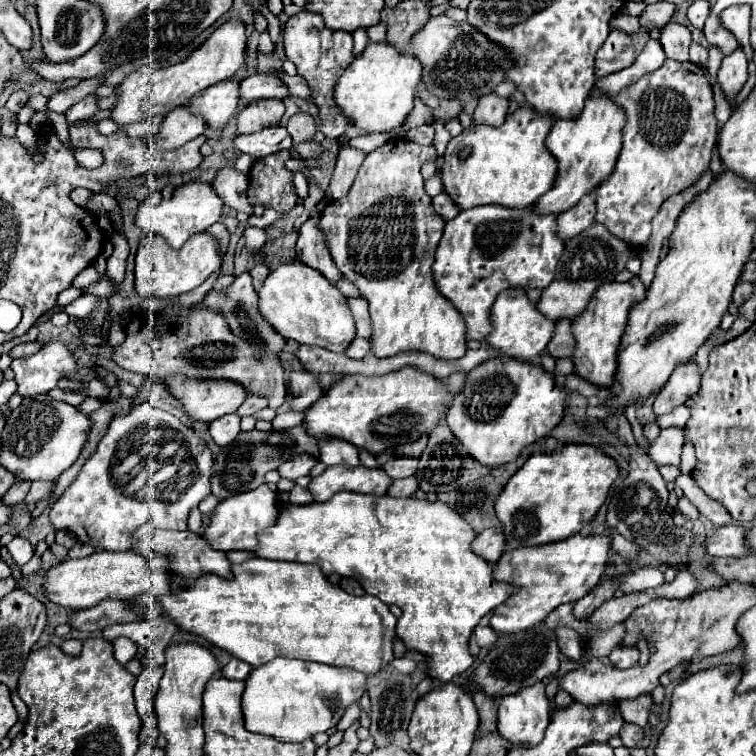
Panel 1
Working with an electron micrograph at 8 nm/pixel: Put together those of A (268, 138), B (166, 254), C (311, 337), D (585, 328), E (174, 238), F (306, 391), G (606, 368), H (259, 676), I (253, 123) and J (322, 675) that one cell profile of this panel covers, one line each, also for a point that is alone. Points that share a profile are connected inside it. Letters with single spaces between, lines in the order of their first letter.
A
B
C
D G
E
F
H J
I

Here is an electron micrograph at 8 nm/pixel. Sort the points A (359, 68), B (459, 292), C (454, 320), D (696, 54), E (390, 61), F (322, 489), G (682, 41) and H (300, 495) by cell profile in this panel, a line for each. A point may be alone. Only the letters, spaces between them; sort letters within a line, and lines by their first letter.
A E
B
C
D
F
G
H

